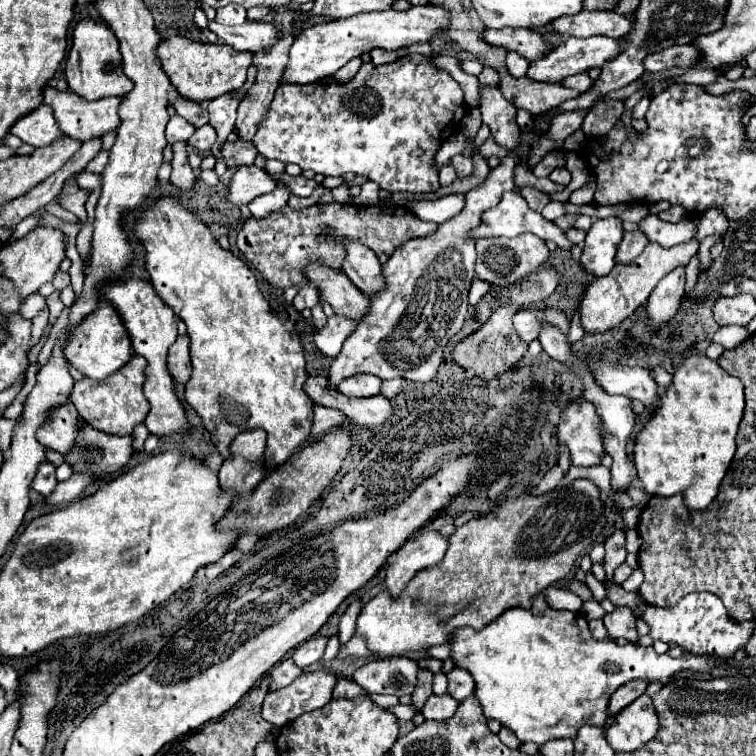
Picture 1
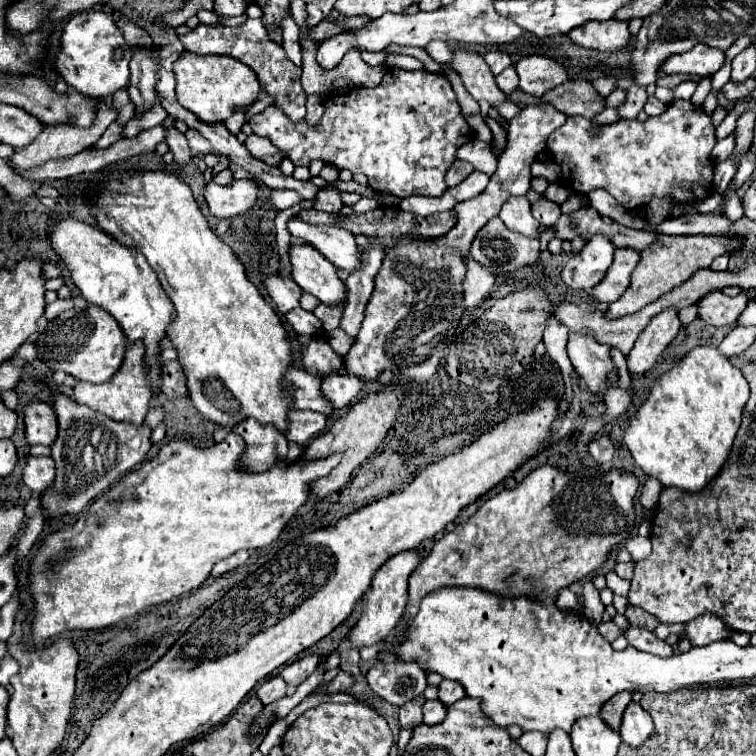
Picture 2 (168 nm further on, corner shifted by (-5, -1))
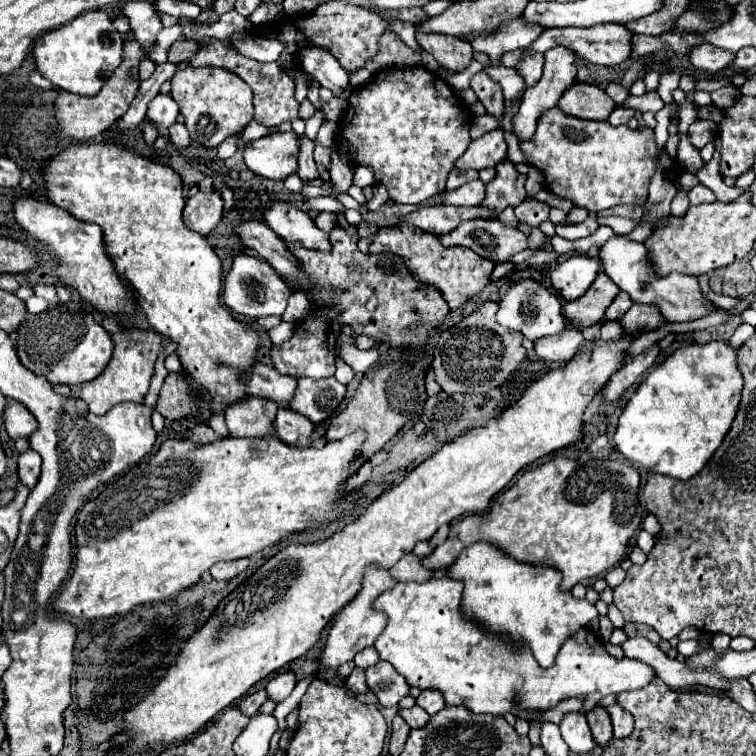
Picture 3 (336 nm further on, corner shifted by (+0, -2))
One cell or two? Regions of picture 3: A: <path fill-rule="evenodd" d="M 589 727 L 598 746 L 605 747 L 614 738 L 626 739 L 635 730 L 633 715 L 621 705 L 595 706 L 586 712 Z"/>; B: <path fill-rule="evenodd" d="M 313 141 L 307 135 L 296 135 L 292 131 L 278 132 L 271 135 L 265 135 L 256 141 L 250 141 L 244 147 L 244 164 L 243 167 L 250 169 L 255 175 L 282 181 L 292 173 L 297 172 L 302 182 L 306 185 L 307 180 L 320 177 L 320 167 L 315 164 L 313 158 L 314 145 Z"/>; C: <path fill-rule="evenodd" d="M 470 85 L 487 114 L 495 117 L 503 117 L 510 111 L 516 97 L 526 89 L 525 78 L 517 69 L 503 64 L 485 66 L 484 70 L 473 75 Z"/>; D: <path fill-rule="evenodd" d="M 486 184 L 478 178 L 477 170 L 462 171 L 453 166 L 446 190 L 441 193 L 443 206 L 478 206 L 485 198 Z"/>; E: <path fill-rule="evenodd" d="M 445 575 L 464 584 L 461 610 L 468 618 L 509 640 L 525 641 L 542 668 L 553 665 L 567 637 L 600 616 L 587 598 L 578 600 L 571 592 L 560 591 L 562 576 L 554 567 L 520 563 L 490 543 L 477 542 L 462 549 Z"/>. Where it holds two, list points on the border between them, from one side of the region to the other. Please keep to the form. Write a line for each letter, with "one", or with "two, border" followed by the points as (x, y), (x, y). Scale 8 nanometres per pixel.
A: two, border (606, 708), (612, 722), (614, 737)
B: two, border (300, 136), (297, 154), (296, 171)
C: two, border (484, 69), (500, 87), (503, 94), (503, 110), (505, 112)
D: two, border (477, 178), (469, 180), (457, 188), (446, 190)
E: one

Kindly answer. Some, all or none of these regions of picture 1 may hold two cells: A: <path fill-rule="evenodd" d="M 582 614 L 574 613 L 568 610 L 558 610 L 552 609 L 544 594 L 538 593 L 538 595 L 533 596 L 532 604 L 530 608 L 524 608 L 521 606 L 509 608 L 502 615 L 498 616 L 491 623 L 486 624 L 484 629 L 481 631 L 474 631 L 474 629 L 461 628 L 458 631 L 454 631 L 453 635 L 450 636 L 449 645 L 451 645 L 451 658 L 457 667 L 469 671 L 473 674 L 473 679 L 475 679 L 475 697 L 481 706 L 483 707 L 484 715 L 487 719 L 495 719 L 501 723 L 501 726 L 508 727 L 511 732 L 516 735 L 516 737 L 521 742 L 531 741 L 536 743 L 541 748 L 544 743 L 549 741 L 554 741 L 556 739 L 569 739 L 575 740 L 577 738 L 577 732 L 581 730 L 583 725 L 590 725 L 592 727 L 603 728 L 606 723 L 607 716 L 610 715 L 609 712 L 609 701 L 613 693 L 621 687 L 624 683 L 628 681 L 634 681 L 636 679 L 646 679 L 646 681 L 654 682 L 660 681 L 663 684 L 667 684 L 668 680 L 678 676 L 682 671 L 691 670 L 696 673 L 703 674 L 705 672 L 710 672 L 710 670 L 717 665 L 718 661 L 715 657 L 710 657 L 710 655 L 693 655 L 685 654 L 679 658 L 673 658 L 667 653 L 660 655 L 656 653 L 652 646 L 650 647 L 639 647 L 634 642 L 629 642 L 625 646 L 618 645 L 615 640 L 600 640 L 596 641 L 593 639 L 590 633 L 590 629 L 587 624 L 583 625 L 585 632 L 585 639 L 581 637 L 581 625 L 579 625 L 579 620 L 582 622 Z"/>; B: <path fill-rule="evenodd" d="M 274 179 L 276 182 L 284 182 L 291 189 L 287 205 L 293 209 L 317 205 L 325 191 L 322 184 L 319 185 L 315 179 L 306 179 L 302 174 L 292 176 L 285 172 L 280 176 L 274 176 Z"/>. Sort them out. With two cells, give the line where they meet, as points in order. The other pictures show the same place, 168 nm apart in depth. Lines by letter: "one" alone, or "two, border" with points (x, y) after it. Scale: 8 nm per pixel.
A: one
B: two, border (319, 185), (309, 196), (300, 197), (290, 192)

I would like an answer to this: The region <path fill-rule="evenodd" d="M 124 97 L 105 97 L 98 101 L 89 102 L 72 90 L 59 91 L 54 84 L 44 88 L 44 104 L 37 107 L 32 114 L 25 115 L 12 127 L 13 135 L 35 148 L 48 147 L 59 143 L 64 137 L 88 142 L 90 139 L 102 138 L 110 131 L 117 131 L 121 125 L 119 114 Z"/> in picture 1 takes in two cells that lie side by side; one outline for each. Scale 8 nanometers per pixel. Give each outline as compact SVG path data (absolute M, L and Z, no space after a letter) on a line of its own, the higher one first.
M54 84L44 88L44 104L53 108L54 117L61 131L65 133L65 136L82 142L102 138L110 131L117 131L121 125L119 112L123 103L124 97L112 96L89 102L79 97L79 95L72 90L59 91L55 88Z
M47 104L37 107L32 114L25 115L12 127L13 135L35 148L48 147L59 143L65 136L53 114L53 108Z

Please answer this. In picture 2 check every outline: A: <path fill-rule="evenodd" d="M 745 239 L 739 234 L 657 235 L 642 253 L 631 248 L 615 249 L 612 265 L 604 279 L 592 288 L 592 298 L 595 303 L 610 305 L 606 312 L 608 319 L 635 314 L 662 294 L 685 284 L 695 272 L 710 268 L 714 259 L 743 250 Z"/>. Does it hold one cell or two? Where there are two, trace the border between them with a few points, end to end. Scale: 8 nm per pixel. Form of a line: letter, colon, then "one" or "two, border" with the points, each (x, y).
A: two, border (641, 253), (637, 264), (631, 272), (627, 288), (610, 305)

